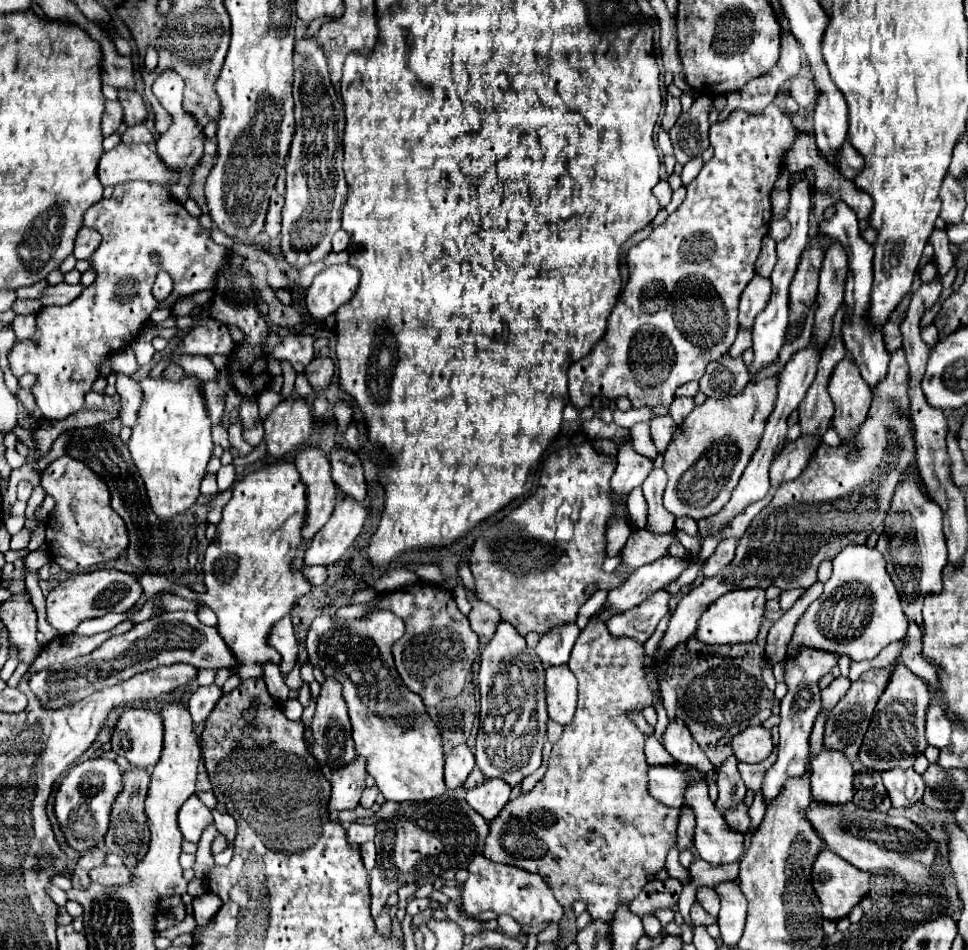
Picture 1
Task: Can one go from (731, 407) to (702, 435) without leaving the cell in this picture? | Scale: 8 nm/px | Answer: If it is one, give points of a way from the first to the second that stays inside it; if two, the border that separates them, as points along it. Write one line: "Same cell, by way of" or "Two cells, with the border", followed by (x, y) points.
Same cell, by way of (718, 423)

